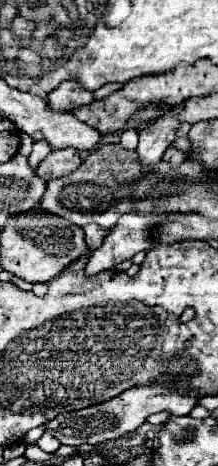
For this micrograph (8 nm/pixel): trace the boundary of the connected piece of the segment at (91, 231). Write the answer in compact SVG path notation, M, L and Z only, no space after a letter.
M96 223L86 224L82 227L85 233L85 242L87 248L92 251L99 248L103 242L103 239L108 234L109 229L101 229Z

